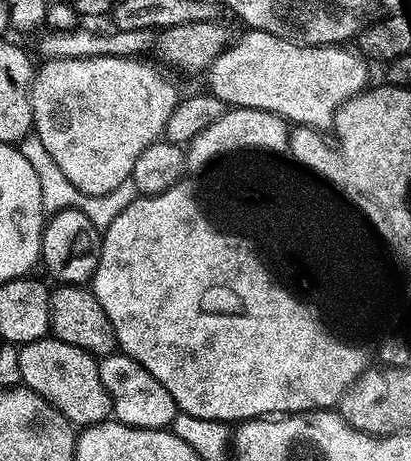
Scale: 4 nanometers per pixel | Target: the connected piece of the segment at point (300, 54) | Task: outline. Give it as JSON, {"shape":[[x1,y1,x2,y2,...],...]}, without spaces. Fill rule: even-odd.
{"shape":[[246,29,241,39,226,46,221,55,209,66,207,77,209,77,208,89,219,100,225,102,226,107,255,108,266,110,272,114,278,114,284,118,286,123,302,122,303,125,317,125,328,123,337,107,353,98,366,87,368,63,358,54,351,53,346,47,338,45,329,46,300,46,291,44,279,36,271,36,271,32,262,30]]}

